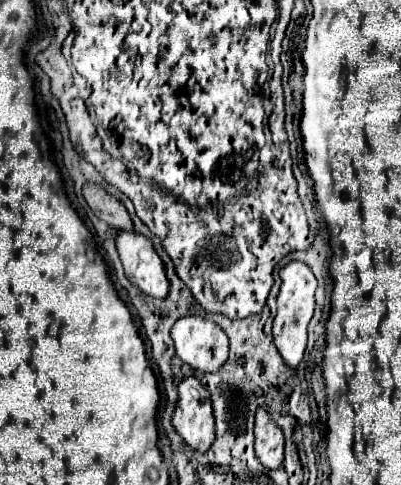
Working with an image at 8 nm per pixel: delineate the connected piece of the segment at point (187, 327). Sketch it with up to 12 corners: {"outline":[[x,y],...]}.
{"outline":[[181,318],[177,356],[201,374],[217,372],[229,338],[211,320]]}

